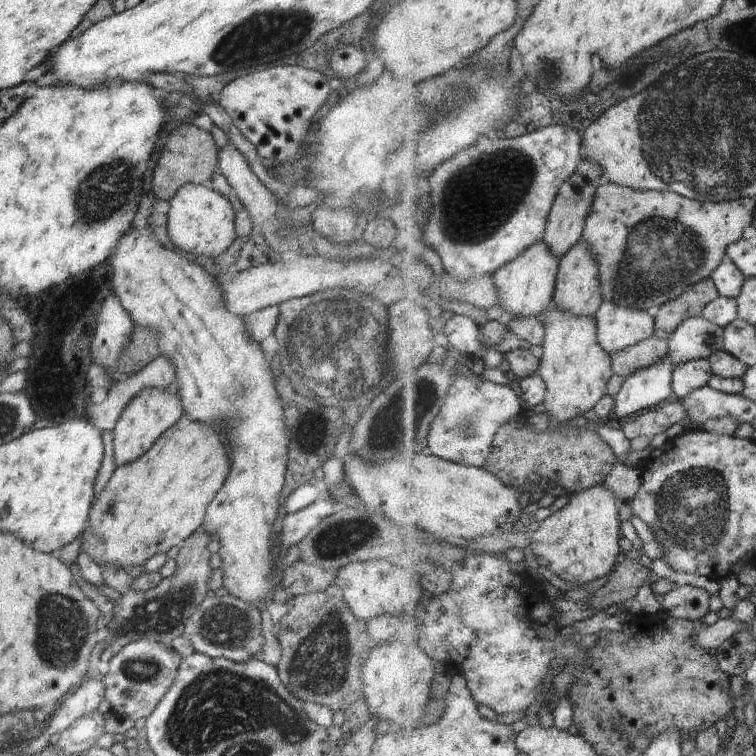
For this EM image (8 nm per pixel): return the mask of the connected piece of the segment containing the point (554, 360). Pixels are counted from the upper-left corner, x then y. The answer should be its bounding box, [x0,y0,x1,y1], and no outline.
[539,306,615,424]

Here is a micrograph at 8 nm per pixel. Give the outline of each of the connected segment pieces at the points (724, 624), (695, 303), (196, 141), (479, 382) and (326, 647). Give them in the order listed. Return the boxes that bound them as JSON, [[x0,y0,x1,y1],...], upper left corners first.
[[696,618,750,652],[655,276,721,341],[152,124,219,200],[427,375,526,469],[276,585,374,712]]

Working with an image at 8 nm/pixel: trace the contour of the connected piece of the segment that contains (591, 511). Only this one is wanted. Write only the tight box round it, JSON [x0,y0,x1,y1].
[474,484,624,586]

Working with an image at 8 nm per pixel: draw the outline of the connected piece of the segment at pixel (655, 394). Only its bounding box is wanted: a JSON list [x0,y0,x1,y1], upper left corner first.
[615,355,676,420]

